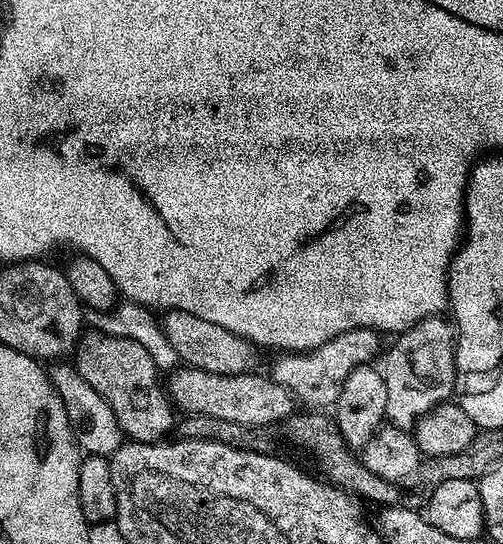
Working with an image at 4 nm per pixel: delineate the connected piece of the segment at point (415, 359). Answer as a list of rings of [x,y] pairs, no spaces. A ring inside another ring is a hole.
[[[430,315],[420,323],[408,327],[398,336],[399,339],[391,348],[384,350],[381,355],[381,370],[385,381],[385,419],[390,426],[404,429],[414,428],[423,415],[427,415],[434,407],[444,404],[452,398],[455,391],[455,340],[457,332],[446,318]]]

